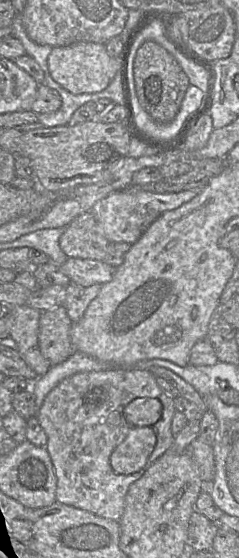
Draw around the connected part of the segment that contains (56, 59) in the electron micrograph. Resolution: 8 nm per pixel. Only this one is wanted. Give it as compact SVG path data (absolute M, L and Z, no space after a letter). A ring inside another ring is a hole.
M88 41L53 47L47 63L51 77L72 94L103 91L120 68L119 57L111 57L106 51L105 44Z

